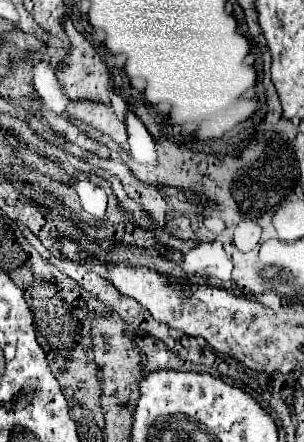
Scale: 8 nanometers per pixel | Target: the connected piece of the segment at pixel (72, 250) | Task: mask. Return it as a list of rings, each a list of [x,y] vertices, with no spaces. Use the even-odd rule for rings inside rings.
[[[62,241],[62,253],[72,259],[72,261],[82,261],[82,255],[80,255],[80,247],[72,241]]]

